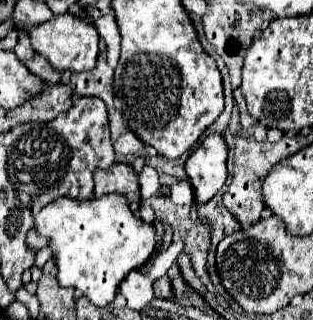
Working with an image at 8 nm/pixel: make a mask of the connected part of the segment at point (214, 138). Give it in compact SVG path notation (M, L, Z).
M222 133L208 135L186 161L186 175L194 187L198 203L212 199L224 185L228 147Z

